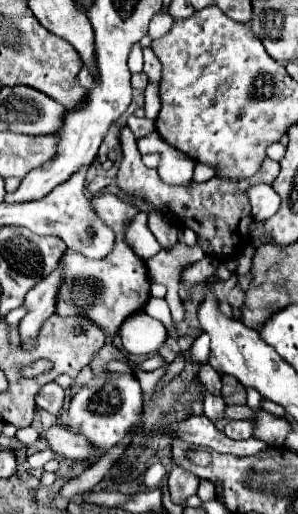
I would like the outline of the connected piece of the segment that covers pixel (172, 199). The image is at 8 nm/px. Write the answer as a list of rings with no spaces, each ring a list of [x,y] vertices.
[[[124,127],[122,135],[122,163],[118,171],[118,185],[130,193],[130,195],[142,195],[146,201],[154,203],[156,209],[166,215],[170,221],[174,221],[178,227],[190,227],[196,231],[198,241],[202,243],[204,251],[220,261],[226,261],[230,257],[240,255],[240,249],[244,247],[244,241],[250,233],[252,213],[250,213],[250,199],[246,191],[260,183],[272,183],[280,173],[280,163],[272,159],[264,159],[260,171],[244,181],[232,183],[226,179],[210,179],[204,183],[192,183],[192,185],[168,185],[160,181],[160,175],[156,169],[150,169],[142,163],[142,155],[136,147],[134,133]]]

